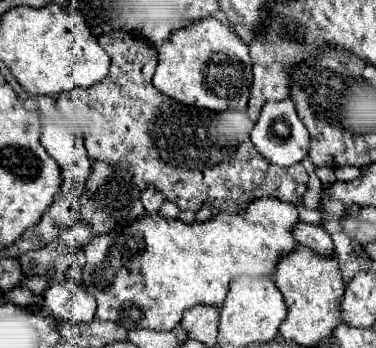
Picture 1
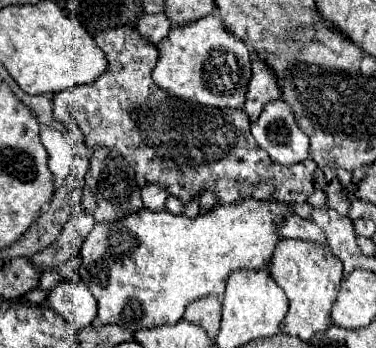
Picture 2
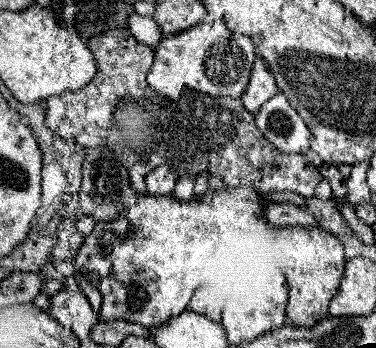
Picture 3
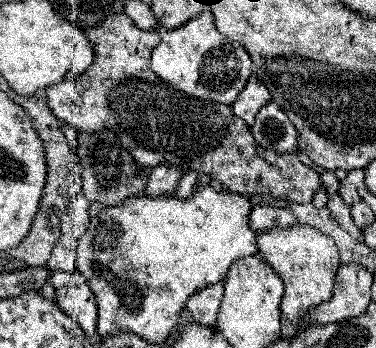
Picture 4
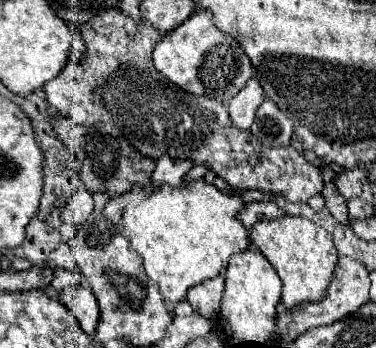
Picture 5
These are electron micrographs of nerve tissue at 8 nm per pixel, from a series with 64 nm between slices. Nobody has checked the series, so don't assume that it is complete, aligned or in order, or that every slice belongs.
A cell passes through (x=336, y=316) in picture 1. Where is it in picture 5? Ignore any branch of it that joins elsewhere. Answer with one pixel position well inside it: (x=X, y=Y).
(x=304, y=256)

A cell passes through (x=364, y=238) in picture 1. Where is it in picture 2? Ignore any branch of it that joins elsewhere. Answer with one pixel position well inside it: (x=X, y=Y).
(x=363, y=227)

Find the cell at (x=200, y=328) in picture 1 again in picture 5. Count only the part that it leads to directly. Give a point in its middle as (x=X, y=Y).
(x=205, y=299)

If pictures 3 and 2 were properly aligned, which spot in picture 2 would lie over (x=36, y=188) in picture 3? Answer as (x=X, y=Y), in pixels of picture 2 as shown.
(x=40, y=180)

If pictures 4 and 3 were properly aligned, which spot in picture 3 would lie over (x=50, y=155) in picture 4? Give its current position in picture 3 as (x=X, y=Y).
(x=46, y=163)

